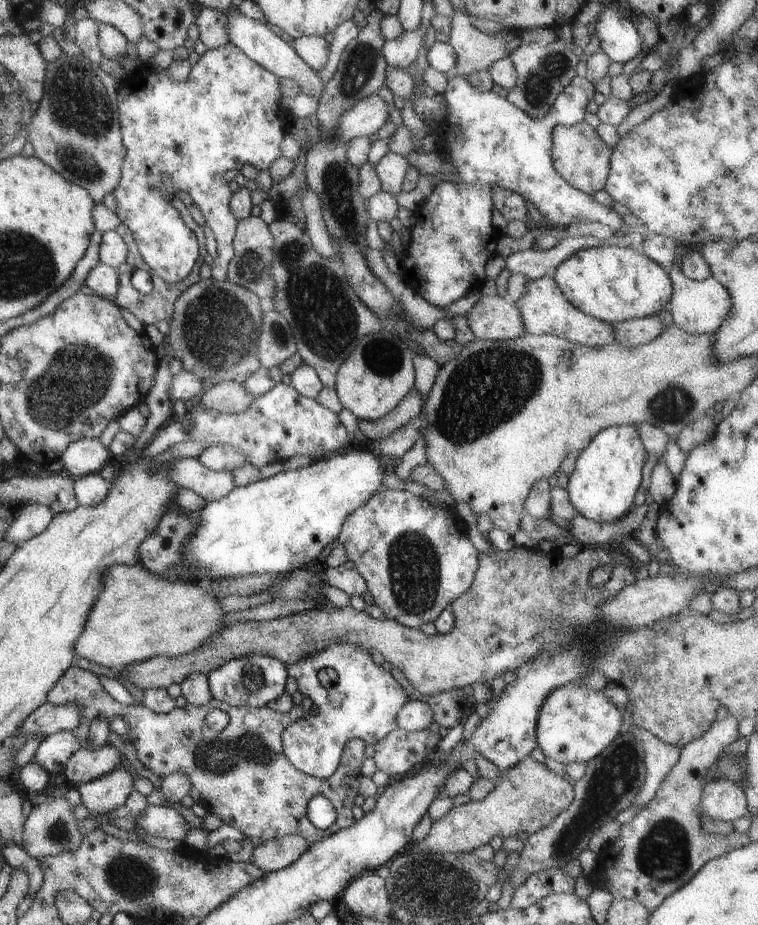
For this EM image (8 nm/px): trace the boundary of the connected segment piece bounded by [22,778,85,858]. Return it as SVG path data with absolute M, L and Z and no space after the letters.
M54 778L53 783L46 789L48 798L39 803L37 807L32 807L30 815L25 820L23 826L22 846L28 856L34 858L48 855L64 854L64 852L74 852L83 843L82 832L78 828L78 819L72 812L72 804L68 802L65 794L62 794L54 785L60 785L62 778Z

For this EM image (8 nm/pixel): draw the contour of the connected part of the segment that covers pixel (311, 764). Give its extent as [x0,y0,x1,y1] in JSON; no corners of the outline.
[282,642,411,780]

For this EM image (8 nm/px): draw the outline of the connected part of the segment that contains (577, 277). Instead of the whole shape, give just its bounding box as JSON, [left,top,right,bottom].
[552,245,674,325]

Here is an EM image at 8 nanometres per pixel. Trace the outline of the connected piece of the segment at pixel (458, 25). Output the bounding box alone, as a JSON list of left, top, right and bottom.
[449,6,510,76]

